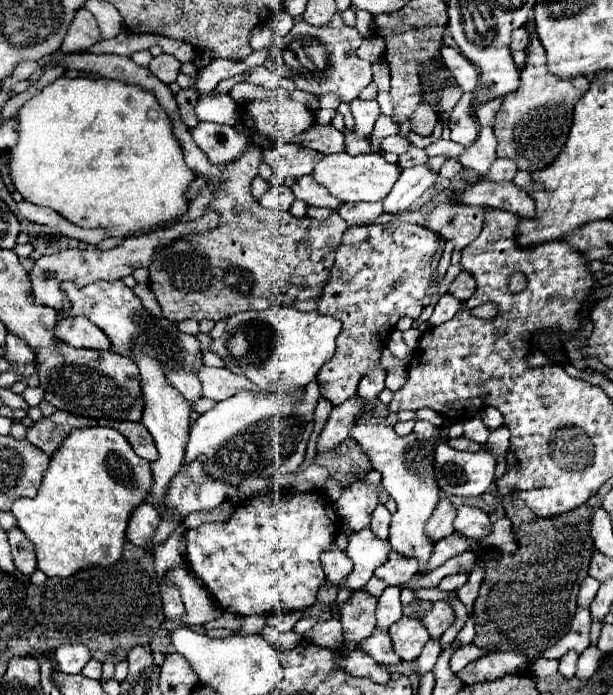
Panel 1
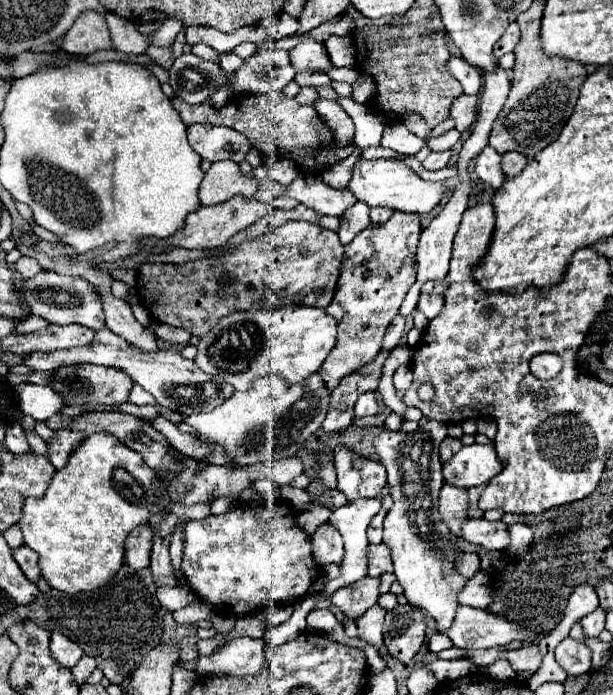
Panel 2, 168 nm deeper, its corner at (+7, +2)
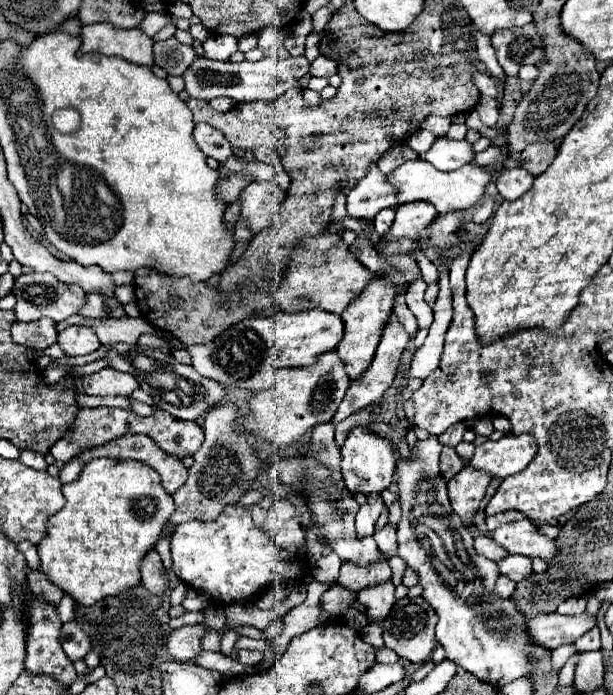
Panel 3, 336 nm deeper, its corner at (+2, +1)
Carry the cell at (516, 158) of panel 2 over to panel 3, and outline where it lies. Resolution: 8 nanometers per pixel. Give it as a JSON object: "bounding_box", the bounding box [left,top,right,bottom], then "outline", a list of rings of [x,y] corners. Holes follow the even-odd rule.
{"bounding_box":[521,142,557,176],"outline":[[[557,142],[551,144],[529,144],[521,154],[521,166],[531,172],[533,176],[539,176],[555,158],[557,152]]]}

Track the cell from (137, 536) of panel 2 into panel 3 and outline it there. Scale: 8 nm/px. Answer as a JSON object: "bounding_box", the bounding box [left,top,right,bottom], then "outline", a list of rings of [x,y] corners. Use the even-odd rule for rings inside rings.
{"bounding_box":[141,548,169,594],"outline":[[[155,548],[149,550],[141,560],[141,582],[149,592],[155,592],[155,594],[163,594],[167,590],[167,582],[169,582],[167,572]]]}

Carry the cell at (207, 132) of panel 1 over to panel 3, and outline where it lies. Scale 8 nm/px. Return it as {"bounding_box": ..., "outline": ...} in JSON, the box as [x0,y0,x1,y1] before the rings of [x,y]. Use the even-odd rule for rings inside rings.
{"bounding_box":[193,124,233,164],"outline":[[[197,124],[193,130],[197,146],[211,158],[219,160],[221,164],[233,156],[233,148],[229,140],[223,136],[223,132],[211,128],[209,124]]]}

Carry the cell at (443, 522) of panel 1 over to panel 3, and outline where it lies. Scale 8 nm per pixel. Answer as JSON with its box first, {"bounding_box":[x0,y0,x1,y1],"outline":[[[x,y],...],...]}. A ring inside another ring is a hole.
{"bounding_box":[447,464,491,534],"outline":[[[469,464],[447,482],[453,512],[463,520],[471,534],[481,534],[481,530],[473,524],[473,516],[479,510],[489,482],[491,478],[485,472],[475,472]]]}

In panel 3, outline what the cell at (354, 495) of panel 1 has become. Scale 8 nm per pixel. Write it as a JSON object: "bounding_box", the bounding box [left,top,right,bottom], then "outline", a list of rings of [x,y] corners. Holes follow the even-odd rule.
{"bounding_box":[341,426,397,494],"outline":[[[357,426],[351,430],[345,444],[341,446],[341,456],[343,478],[351,494],[381,494],[391,484],[397,460],[393,454],[393,446],[389,440],[371,436],[371,432],[367,432],[367,426]]]}

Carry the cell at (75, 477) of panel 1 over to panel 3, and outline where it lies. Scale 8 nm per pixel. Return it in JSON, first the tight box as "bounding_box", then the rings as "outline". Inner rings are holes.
{"bounding_box":[37,458,175,606],"outline":[[[95,458],[83,466],[79,478],[63,484],[67,504],[47,520],[47,534],[37,544],[41,568],[51,576],[51,582],[67,592],[77,604],[93,606],[95,602],[117,596],[141,580],[139,562],[157,544],[163,524],[171,518],[175,504],[173,496],[163,492],[159,474],[139,460]]]}

